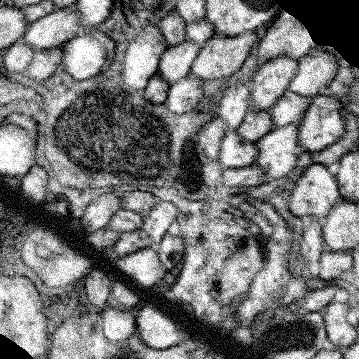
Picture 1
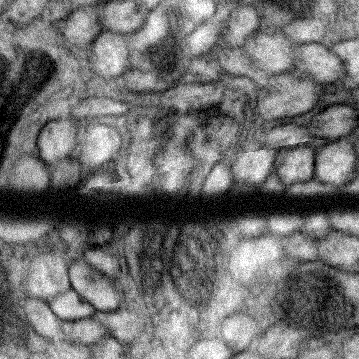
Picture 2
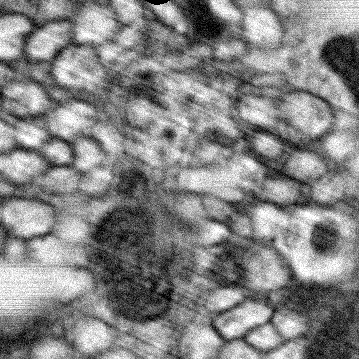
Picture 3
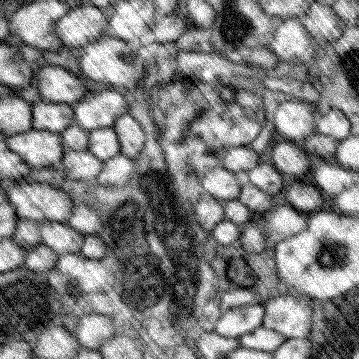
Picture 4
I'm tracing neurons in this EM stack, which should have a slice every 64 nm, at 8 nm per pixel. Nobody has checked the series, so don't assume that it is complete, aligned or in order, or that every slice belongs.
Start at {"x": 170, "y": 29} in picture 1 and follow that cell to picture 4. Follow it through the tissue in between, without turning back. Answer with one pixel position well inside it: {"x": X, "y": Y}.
{"x": 42, "y": 259}

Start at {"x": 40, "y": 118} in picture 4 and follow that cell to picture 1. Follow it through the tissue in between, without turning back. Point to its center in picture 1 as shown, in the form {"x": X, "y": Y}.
{"x": 291, "y": 107}

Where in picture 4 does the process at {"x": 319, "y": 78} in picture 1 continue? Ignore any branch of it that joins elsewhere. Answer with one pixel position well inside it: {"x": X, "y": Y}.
{"x": 14, "y": 115}

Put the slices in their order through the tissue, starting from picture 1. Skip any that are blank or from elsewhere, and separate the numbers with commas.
1, 3, 2, 4

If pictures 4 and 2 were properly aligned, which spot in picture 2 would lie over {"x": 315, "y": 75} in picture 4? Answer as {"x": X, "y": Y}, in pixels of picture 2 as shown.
{"x": 77, "y": 88}

